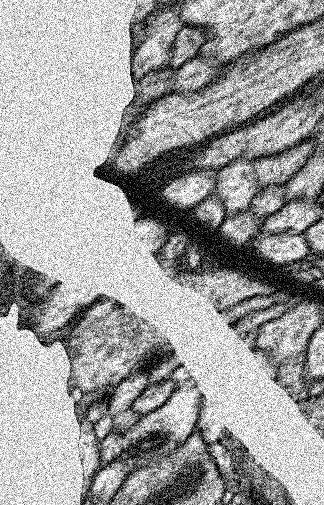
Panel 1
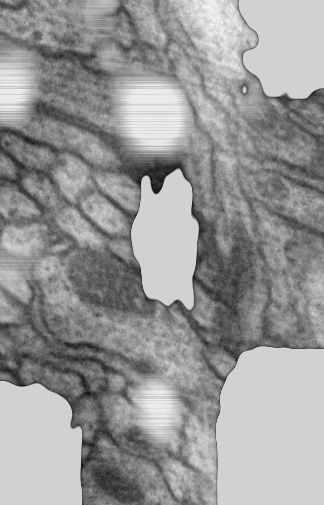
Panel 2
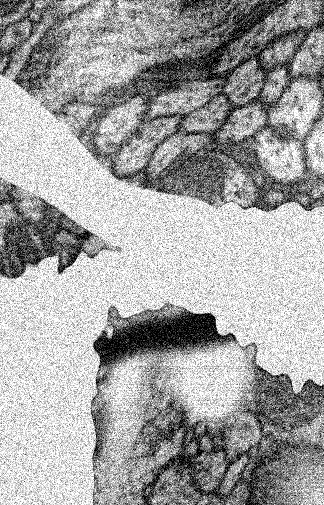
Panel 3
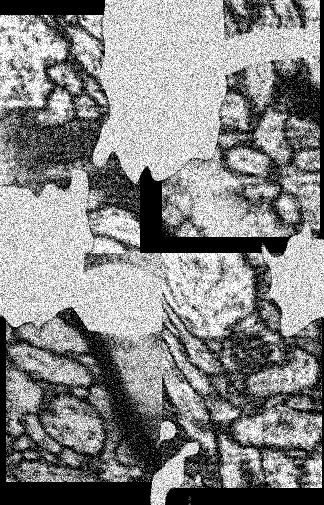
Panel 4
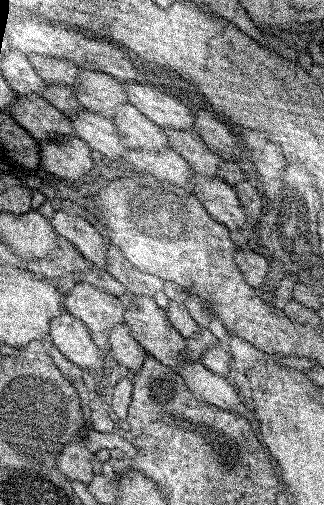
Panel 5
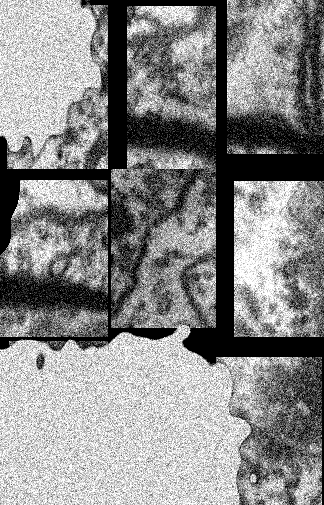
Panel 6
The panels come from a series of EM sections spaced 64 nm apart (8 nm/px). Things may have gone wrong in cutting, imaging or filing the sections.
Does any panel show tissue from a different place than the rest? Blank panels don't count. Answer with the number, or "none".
6

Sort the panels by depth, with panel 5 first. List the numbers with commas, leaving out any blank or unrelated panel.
5, 3, 1, 2, 4

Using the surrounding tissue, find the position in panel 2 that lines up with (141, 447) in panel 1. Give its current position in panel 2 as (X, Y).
(145, 438)

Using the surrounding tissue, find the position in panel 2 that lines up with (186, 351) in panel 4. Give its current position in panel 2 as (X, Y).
(203, 83)

